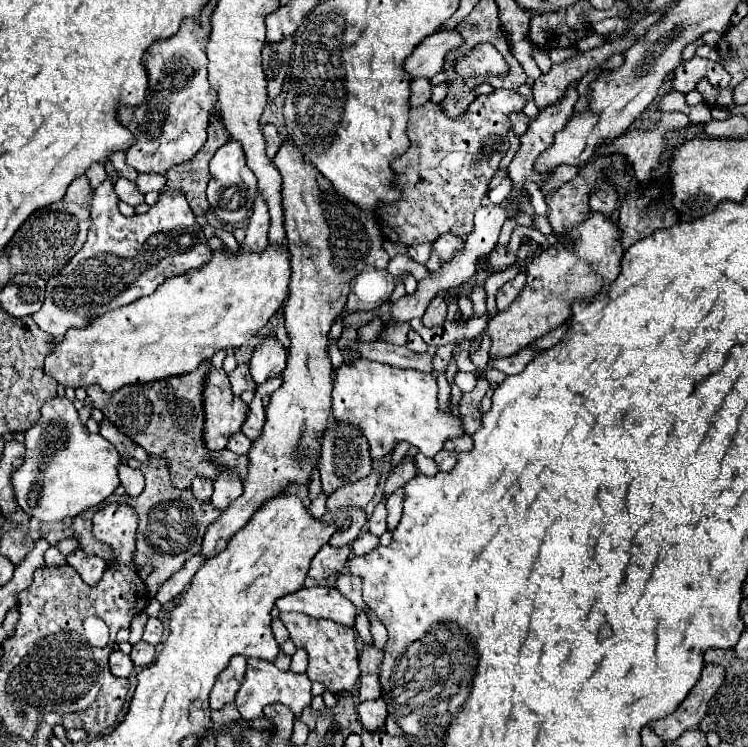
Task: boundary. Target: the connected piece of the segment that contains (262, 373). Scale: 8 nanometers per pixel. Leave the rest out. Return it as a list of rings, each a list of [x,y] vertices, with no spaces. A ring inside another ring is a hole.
[[[275,335],[261,337],[261,345],[255,347],[251,357],[251,375],[257,385],[265,383],[271,377],[277,377],[285,369],[287,353],[281,341]]]

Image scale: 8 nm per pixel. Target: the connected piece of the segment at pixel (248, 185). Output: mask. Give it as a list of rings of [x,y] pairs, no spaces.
[[[227,141],[211,159],[211,181],[207,187],[207,201],[209,201],[209,211],[225,225],[237,225],[241,223],[249,209],[253,207],[253,201],[257,197],[257,179],[253,171],[245,163],[245,153],[241,143],[237,141]]]

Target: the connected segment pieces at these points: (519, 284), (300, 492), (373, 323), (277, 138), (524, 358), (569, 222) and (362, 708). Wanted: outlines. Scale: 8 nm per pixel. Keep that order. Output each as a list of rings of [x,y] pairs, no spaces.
[[[519,273],[515,279],[511,279],[511,281],[507,281],[499,291],[497,291],[497,309],[499,311],[503,311],[503,309],[507,309],[513,301],[515,301],[515,297],[521,293],[521,289],[525,287],[525,273]]]
[[[291,484],[288,485],[285,489],[285,493],[287,495],[297,494],[298,497],[301,498],[303,504],[308,507],[311,503],[309,499],[309,486],[308,485],[297,485]]]
[[[377,315],[377,317],[373,317],[367,325],[363,325],[363,327],[359,329],[359,339],[361,339],[361,341],[373,341],[373,339],[377,339],[377,337],[383,333],[383,329],[385,329],[385,325],[383,325],[381,317]]]
[[[265,125],[263,127],[263,135],[265,135],[265,141],[267,141],[267,155],[275,157],[275,153],[279,151],[279,147],[283,143],[279,131],[275,129],[275,125]]]
[[[525,347],[523,351],[515,353],[513,357],[505,357],[505,359],[491,359],[487,363],[487,367],[495,367],[507,375],[513,375],[513,373],[521,373],[527,363],[531,363],[539,353],[543,353],[541,349],[535,349],[535,347]]]
[[[589,163],[577,179],[547,195],[547,205],[551,207],[549,223],[557,235],[569,235],[573,227],[581,225],[589,217],[589,195],[595,189],[595,181],[601,177],[599,173],[601,171],[593,169]]]
[[[375,699],[375,701],[359,703],[359,719],[361,719],[361,725],[367,731],[377,731],[379,727],[383,727],[385,719],[387,719],[385,701],[383,699]]]

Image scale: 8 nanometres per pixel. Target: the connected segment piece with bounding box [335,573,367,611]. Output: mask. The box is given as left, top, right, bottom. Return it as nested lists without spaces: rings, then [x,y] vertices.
[[[343,573],[335,581],[335,589],[341,595],[345,595],[351,603],[355,603],[355,607],[361,607],[363,611],[367,609],[367,605],[361,599],[361,579],[359,577],[353,577],[351,573]]]

